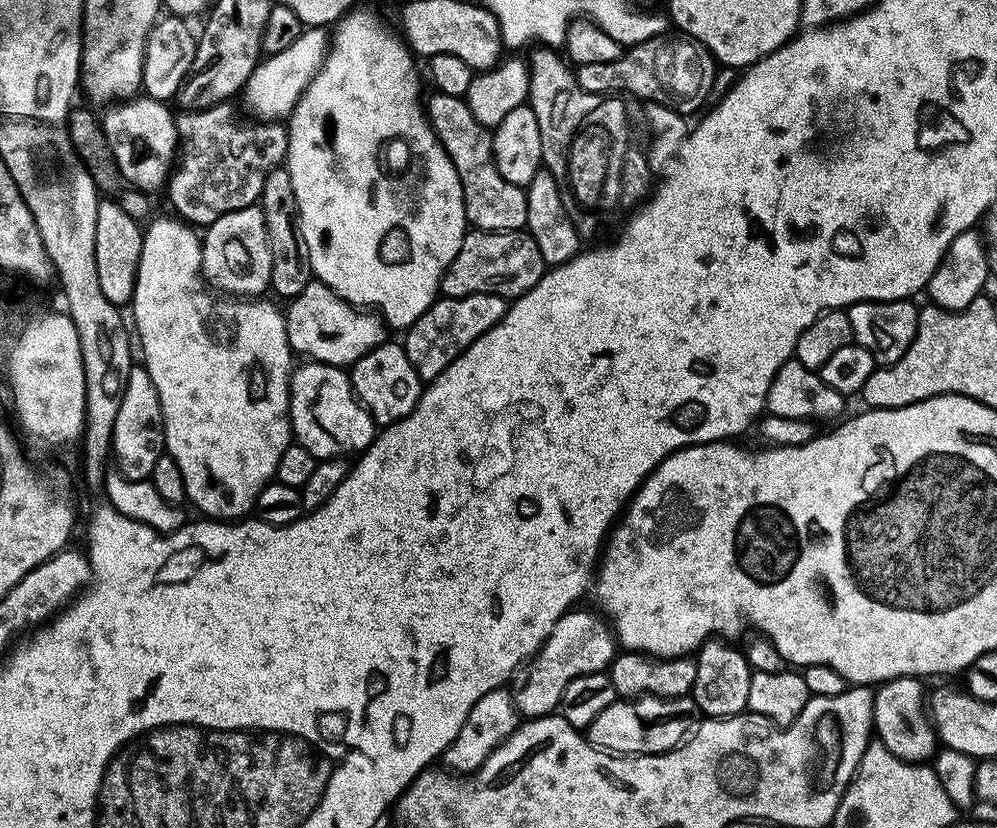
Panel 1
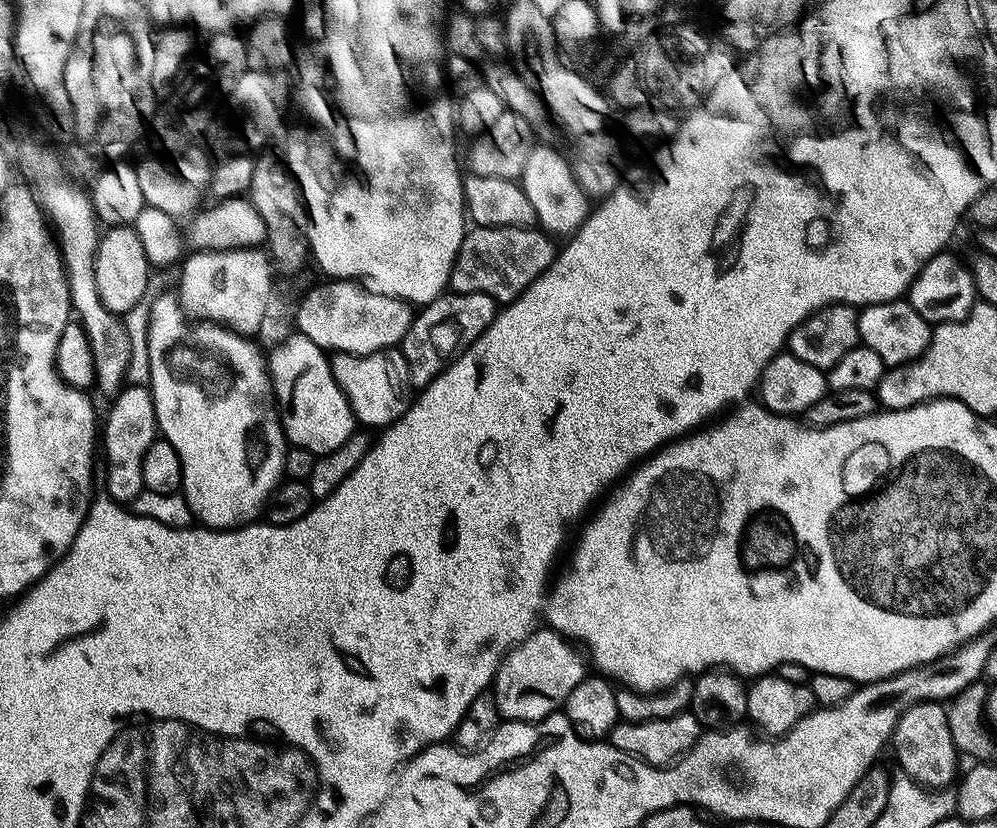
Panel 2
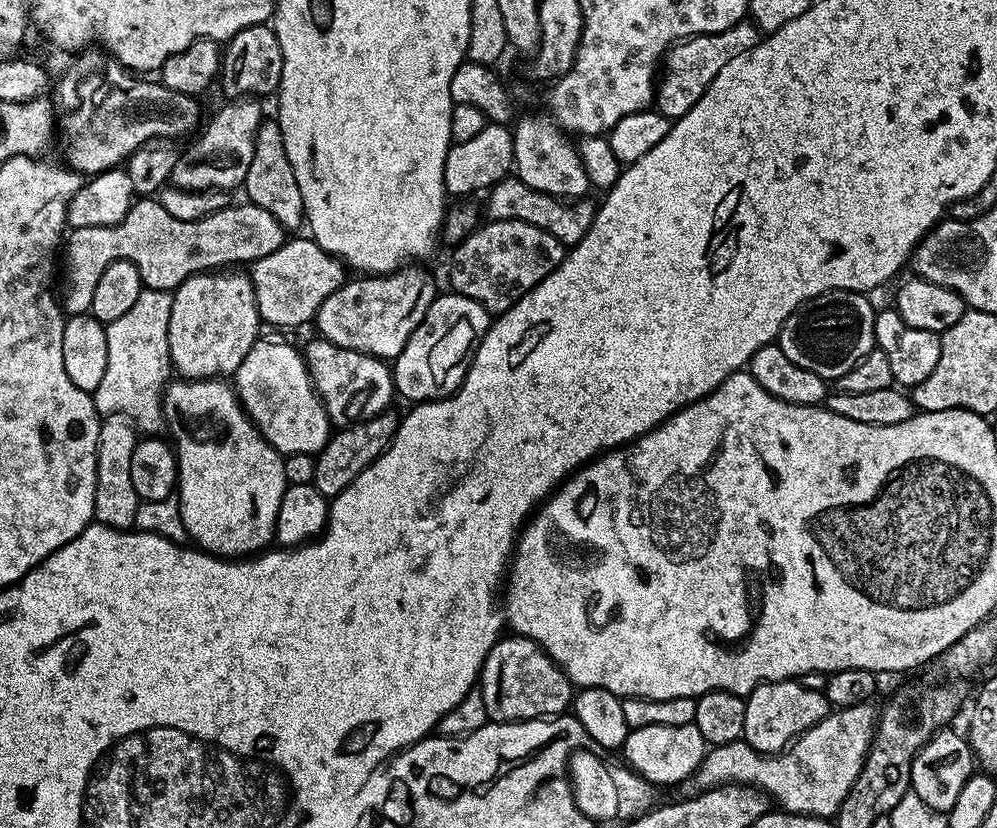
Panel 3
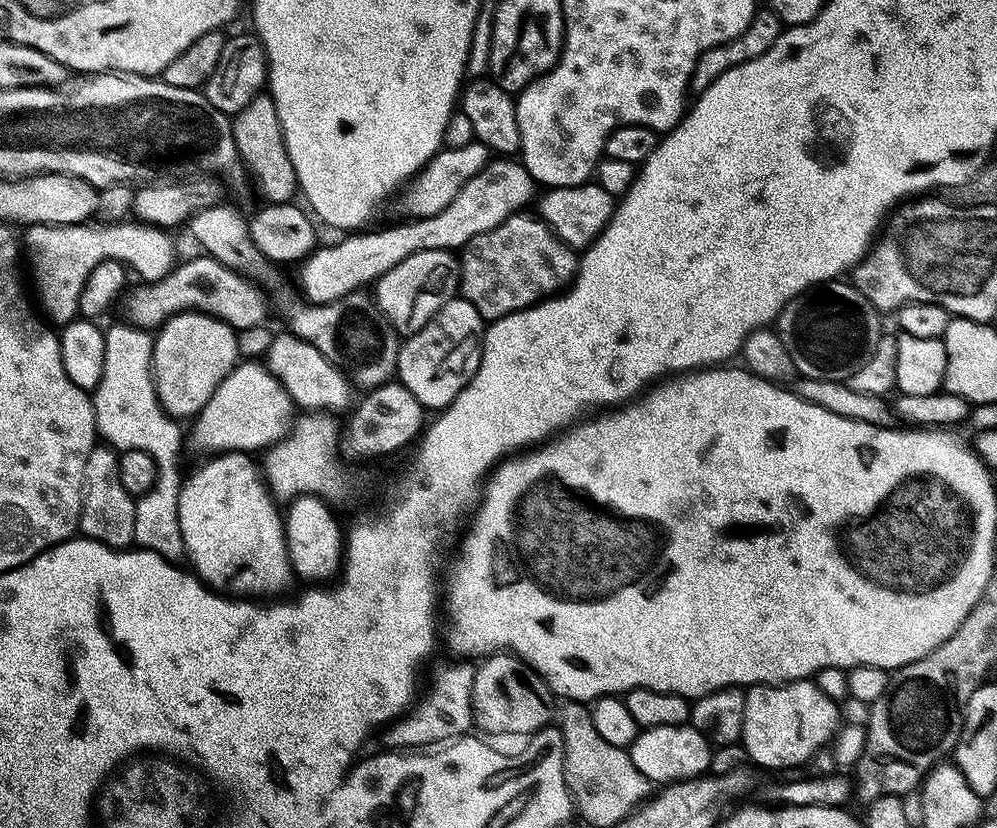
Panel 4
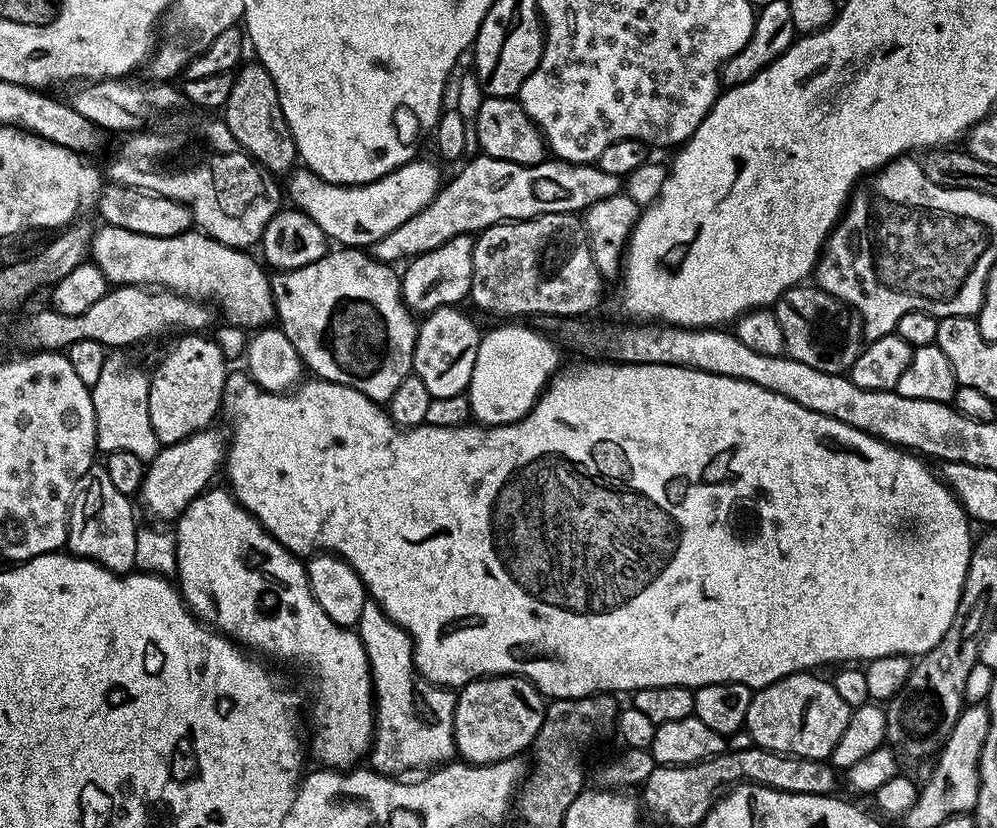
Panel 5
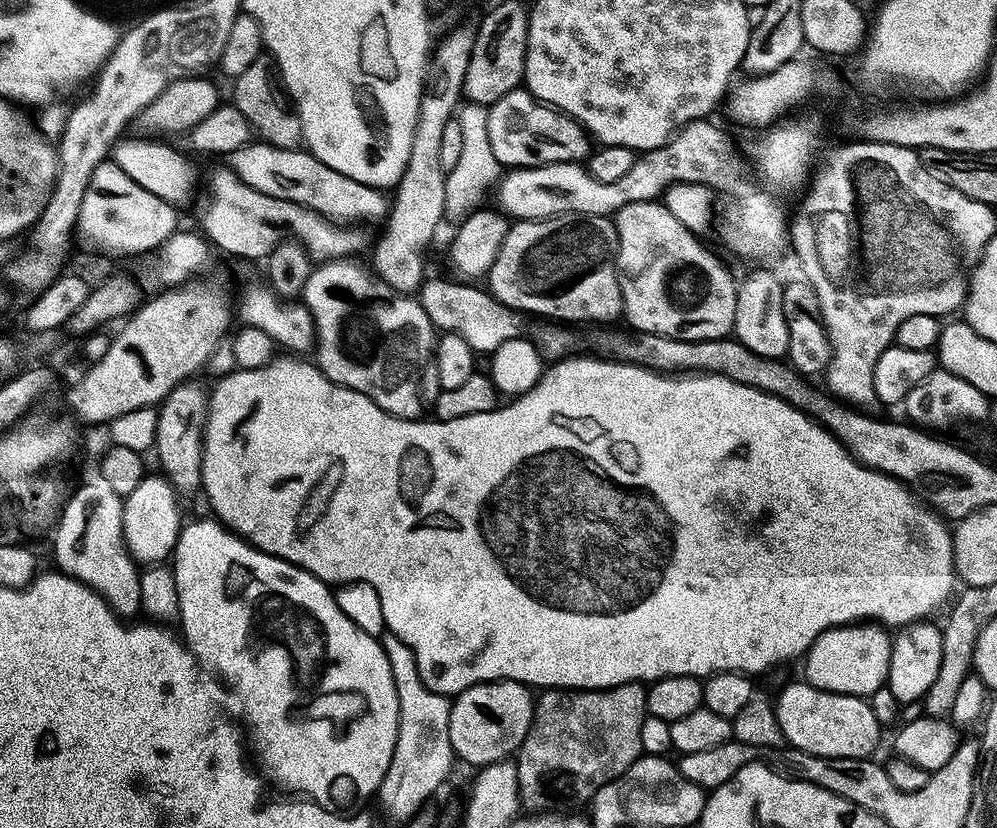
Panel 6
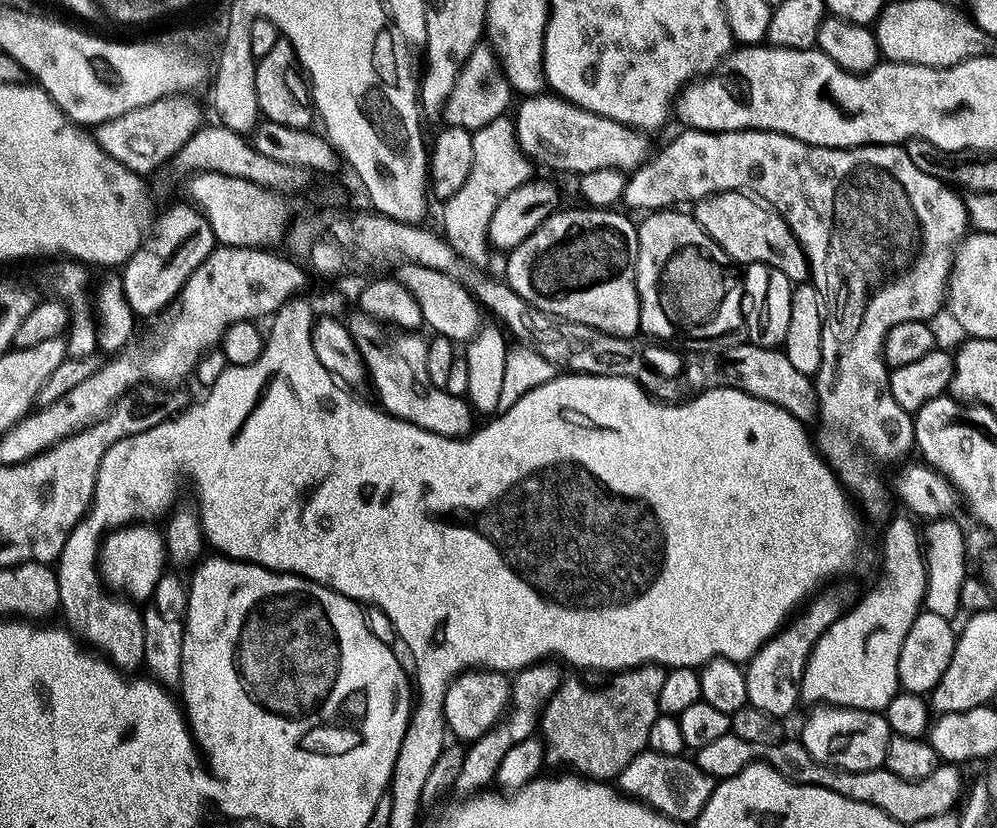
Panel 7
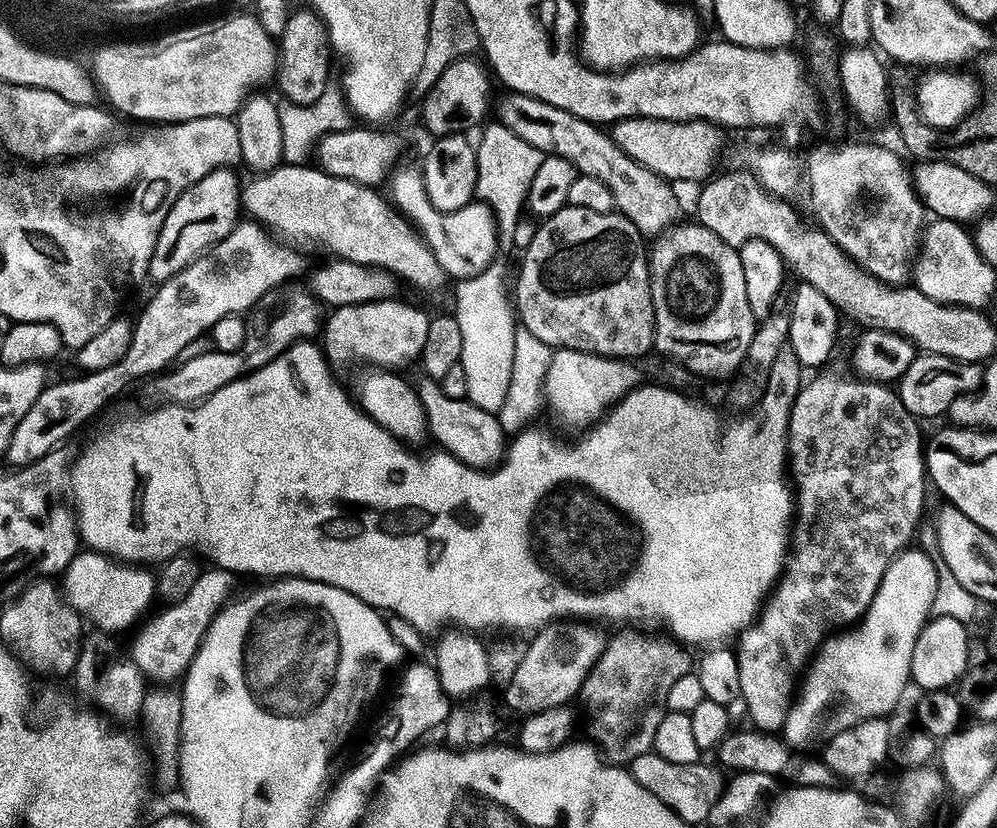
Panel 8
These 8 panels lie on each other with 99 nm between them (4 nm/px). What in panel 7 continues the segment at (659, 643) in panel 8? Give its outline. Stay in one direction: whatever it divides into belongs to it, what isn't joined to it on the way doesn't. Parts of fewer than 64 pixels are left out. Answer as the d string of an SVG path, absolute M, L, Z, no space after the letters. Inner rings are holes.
M642 664L638 668L613 671L609 680L599 680L596 674L572 674L576 676L569 680L567 677L540 714L538 732L546 745L547 763L565 764L568 767L565 769L601 782L619 778L636 755L648 748L650 726L654 726L657 716L661 715L658 693L662 690L664 674L665 669L659 664Z

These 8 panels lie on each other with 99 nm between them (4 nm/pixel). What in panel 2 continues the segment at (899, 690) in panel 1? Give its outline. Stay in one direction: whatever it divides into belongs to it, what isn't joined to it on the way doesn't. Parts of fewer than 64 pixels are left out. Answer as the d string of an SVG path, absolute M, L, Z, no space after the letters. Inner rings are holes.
M940 702L908 705L907 710L898 718L890 737L890 748L896 751L896 760L900 763L899 771L916 783L933 790L947 789L958 776L958 753L954 738L950 738L950 726L946 722L944 709L945 705Z

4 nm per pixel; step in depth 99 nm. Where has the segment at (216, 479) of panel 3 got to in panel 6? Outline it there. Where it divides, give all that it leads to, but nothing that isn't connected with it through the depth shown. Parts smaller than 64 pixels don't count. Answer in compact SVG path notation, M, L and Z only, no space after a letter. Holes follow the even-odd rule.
M215 518L200 520L197 524L185 523L181 527L180 536L176 540L175 560L176 593L180 603L178 624L184 627L183 643L201 669L209 668L210 671L217 672L240 699L248 732L256 739L256 748L260 751L260 764L268 768L268 776L276 783L276 788L283 790L288 784L326 784L324 802L336 804L348 804L359 796L375 797L379 784L386 776L387 767L390 766L399 724L398 693L383 643L377 637L366 634L366 630L354 626L354 622L342 614L336 605L333 589L324 581L282 558L266 554L247 540L241 540Z

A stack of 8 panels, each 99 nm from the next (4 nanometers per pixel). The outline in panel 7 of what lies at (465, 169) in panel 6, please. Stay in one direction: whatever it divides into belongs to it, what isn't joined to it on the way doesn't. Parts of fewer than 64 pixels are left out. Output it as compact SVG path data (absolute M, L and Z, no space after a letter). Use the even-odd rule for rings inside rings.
M507 116L491 120L473 131L471 146L473 155L466 182L446 201L442 207L442 234L448 245L472 266L482 266L490 253L487 239L488 226L498 202L511 190L528 182L533 175L533 163L521 152L516 143L513 121Z

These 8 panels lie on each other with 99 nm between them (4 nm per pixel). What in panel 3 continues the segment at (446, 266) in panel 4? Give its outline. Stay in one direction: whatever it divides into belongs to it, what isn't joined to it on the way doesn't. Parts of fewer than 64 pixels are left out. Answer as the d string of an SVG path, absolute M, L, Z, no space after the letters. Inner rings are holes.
M405 266L387 274L368 274L363 277L365 280L349 279L341 284L316 311L314 325L320 331L317 333L337 348L354 348L388 362L395 361L438 295L435 282L428 277L427 270L420 267L424 266Z

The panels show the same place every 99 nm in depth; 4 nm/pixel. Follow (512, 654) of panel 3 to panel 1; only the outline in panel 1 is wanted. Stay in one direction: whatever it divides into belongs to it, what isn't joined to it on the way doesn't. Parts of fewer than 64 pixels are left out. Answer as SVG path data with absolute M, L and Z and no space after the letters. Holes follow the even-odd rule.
M570 610L556 623L554 630L550 630L550 634L539 652L523 665L522 670L517 671L514 679L511 681L512 701L516 703L516 711L521 717L535 718L555 713L560 707L560 699L566 690L566 686L570 686L570 682L574 682L574 678L578 678L582 674L594 674L595 672L605 671L612 661L616 659L618 655L618 641L613 633L611 623L599 611L576 611Z

